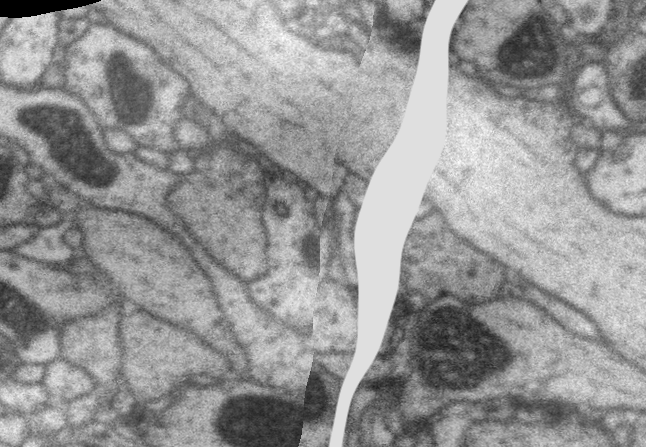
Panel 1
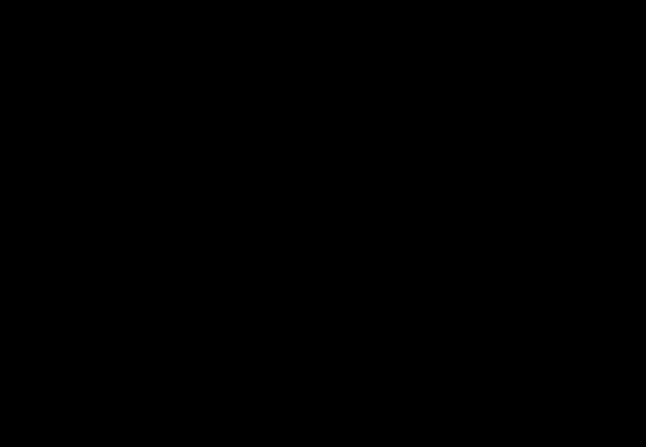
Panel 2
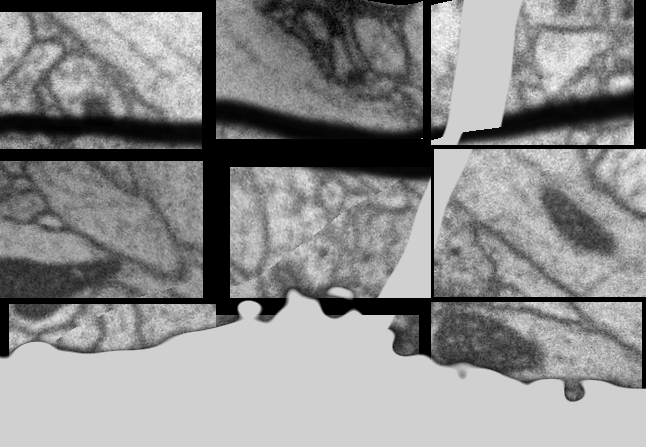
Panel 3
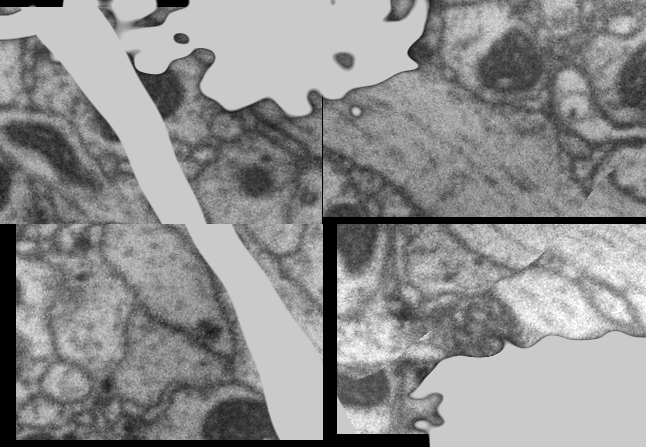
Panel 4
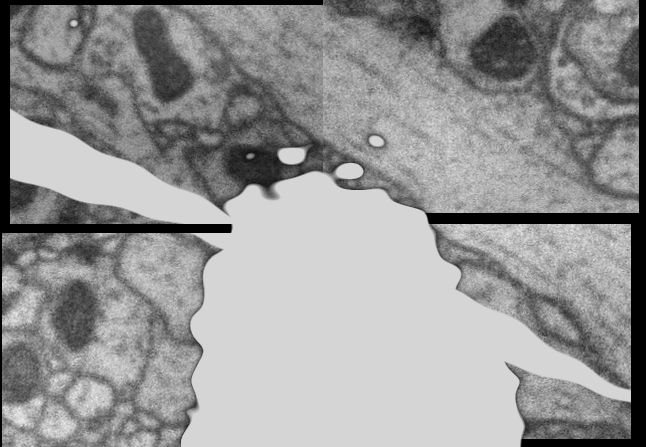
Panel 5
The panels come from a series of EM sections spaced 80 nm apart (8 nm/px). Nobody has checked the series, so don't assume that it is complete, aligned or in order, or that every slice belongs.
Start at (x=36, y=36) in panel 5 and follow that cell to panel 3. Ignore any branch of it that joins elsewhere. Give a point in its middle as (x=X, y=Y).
(x=0, y=40)

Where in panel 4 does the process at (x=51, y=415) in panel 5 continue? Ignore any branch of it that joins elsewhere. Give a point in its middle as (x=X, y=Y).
(x=40, y=413)

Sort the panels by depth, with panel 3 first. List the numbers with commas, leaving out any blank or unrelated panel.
3, 1, 4, 5

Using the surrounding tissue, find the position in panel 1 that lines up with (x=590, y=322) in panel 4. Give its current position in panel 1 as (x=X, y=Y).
(x=565, y=344)

